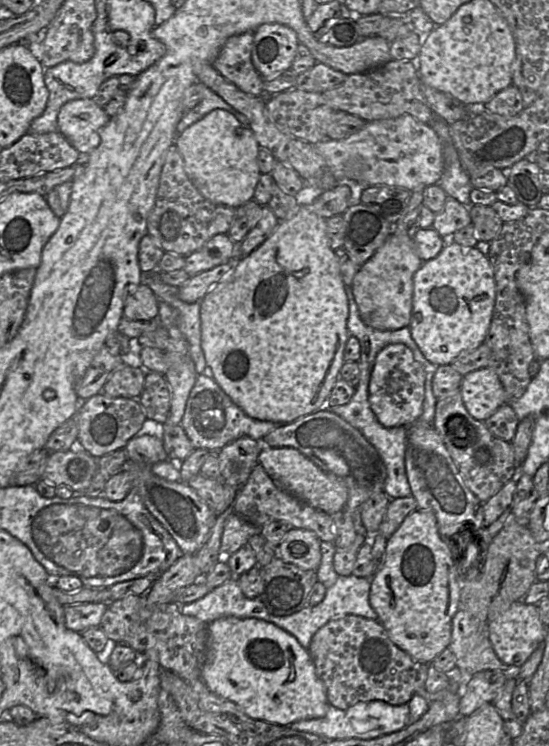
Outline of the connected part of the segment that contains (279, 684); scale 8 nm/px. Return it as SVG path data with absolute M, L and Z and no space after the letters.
M219 618L208 624L208 647L201 670L201 680L214 694L232 701L249 717L289 726L300 720L326 715L329 707L327 690L318 677L312 657L298 640L278 626L256 618Z

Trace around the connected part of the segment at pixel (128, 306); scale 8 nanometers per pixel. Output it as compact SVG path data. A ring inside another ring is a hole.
M142 282L126 295L123 317L131 320L149 320L158 314L159 300L152 289Z

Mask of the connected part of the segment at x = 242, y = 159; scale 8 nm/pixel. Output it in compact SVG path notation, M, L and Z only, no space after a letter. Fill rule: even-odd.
M216 109L187 127L174 141L183 161L185 172L197 190L210 202L238 208L254 198L261 176L258 154L261 149L251 128L244 127L236 117L223 109Z

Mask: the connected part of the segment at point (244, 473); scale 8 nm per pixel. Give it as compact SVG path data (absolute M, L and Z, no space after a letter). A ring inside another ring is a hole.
M240 437L218 451L224 482L233 488L242 488L254 467L259 463L261 440Z

